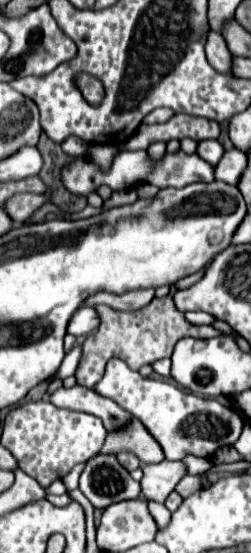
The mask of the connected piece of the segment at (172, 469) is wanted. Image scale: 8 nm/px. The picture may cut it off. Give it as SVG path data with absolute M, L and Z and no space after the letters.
M162 460L158 464L146 464L142 466L144 478L140 480L142 484L142 494L146 500L154 502L164 502L168 494L174 490L174 486L180 482L180 478L186 474L186 468L182 462L168 462Z

